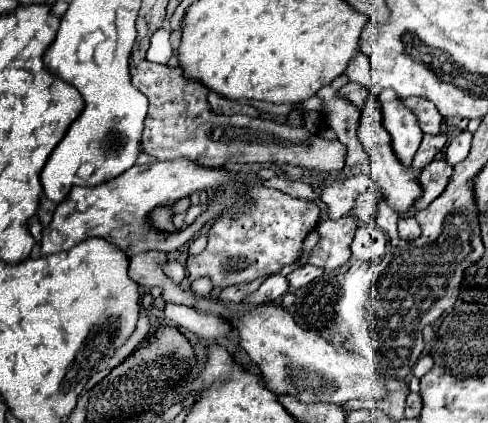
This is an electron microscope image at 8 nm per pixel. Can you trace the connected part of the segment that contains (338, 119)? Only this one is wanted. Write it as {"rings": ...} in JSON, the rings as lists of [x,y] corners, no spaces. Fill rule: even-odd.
{"rings":[[[342,75],[342,77],[334,79],[330,85],[322,87],[318,91],[318,95],[324,99],[326,125],[336,133],[338,141],[348,149],[346,165],[358,165],[366,159],[366,151],[362,149],[362,143],[356,139],[360,109],[350,105],[342,97],[338,97],[338,89],[346,83],[348,83],[348,79]]]}

